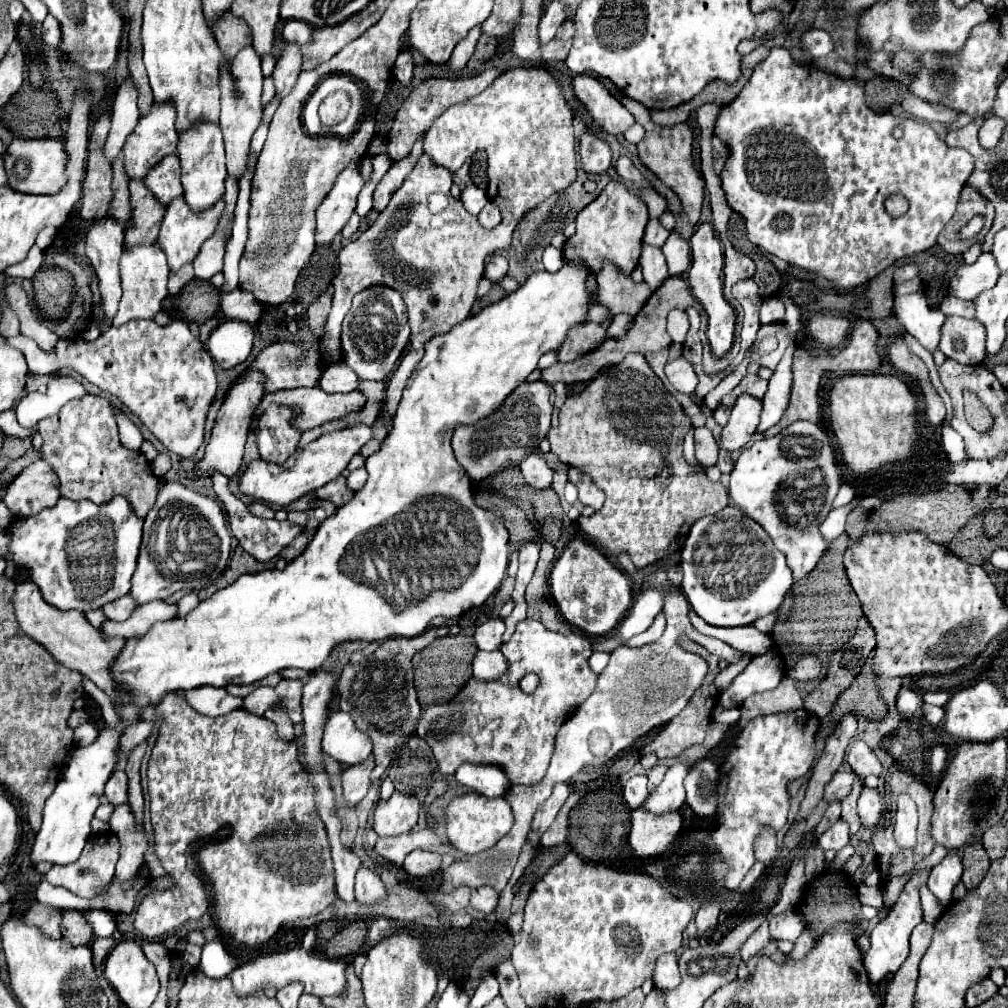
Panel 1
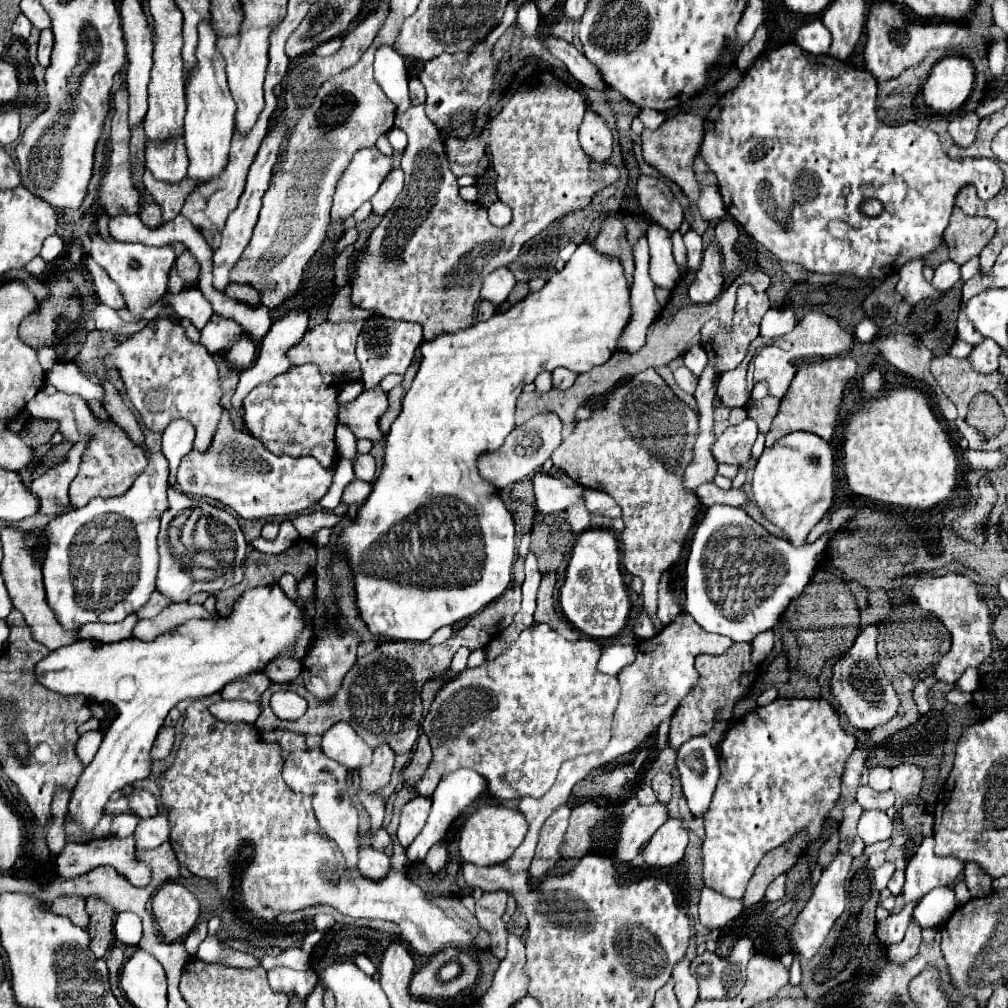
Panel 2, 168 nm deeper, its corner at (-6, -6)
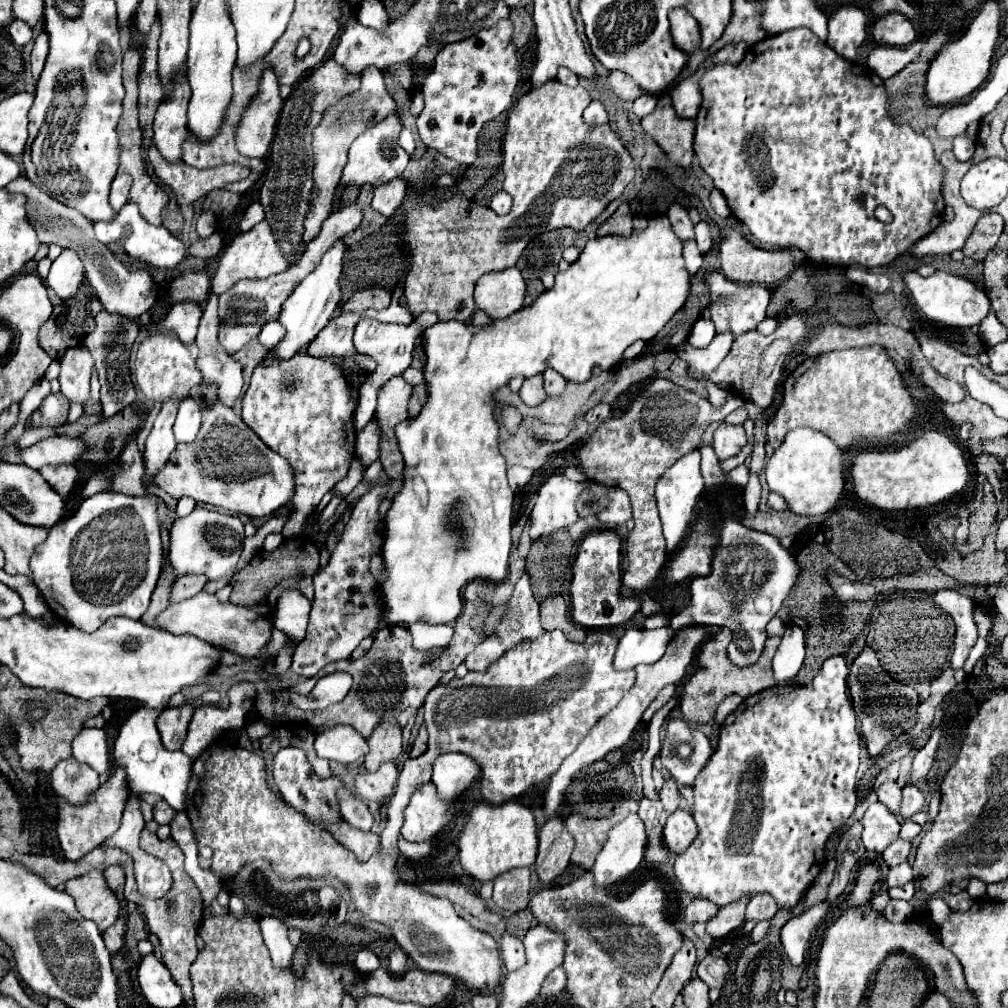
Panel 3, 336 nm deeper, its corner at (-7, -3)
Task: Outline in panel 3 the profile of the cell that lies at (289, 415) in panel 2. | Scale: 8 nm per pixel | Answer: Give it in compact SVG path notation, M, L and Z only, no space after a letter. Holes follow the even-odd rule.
M300 351L292 361L272 361L272 365L260 361L256 365L250 387L242 397L242 419L272 451L286 457L294 471L294 511L282 529L286 539L304 533L310 515L324 495L346 477L356 457L354 411L356 399L350 391L350 383L332 361ZM288 377L292 377L292 385L286 385L286 381L290 381Z

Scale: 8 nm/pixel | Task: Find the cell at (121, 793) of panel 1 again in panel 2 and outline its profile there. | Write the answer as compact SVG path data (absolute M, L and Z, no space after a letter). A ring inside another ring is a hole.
M135 788L125 796L129 802L129 808L135 816L139 818L147 818L147 816L155 816L157 814L157 800L151 792L143 790L143 788Z

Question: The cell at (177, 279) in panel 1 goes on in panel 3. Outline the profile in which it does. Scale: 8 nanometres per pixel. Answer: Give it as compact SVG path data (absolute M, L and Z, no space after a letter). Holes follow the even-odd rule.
M214 233L214 235L208 237L208 239L196 239L196 241L190 245L188 253L190 253L192 257L210 259L210 257L214 257L220 249L222 249L222 233Z

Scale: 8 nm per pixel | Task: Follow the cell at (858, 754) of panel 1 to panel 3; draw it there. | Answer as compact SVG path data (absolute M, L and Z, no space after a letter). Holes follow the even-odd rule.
M888 781L888 783L884 783L884 785L882 785L882 787L876 791L876 795L878 795L880 803L884 803L884 805L890 809L890 813L894 813L896 817L900 815L898 811L900 811L902 791L900 791L900 787L898 787L894 781Z

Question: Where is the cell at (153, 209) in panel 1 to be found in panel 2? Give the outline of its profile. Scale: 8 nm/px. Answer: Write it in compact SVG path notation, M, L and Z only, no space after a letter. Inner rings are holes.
M145 170L143 174L143 184L147 188L147 192L153 196L153 200L159 204L161 208L161 220L167 222L167 220L173 220L179 212L181 212L181 206L187 198L187 194L199 184L191 178L185 178L183 182L179 184L167 184L167 182L159 182L151 176L149 170Z

